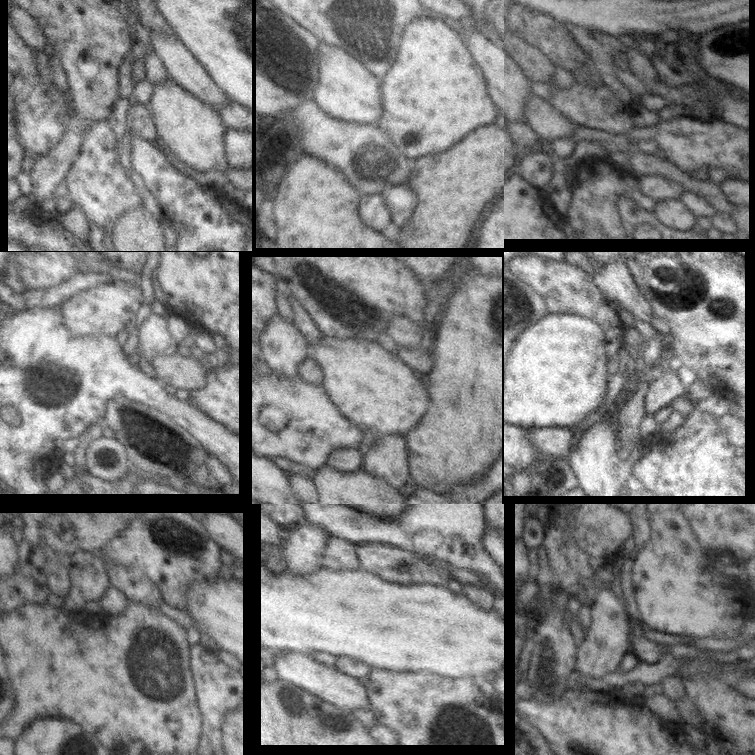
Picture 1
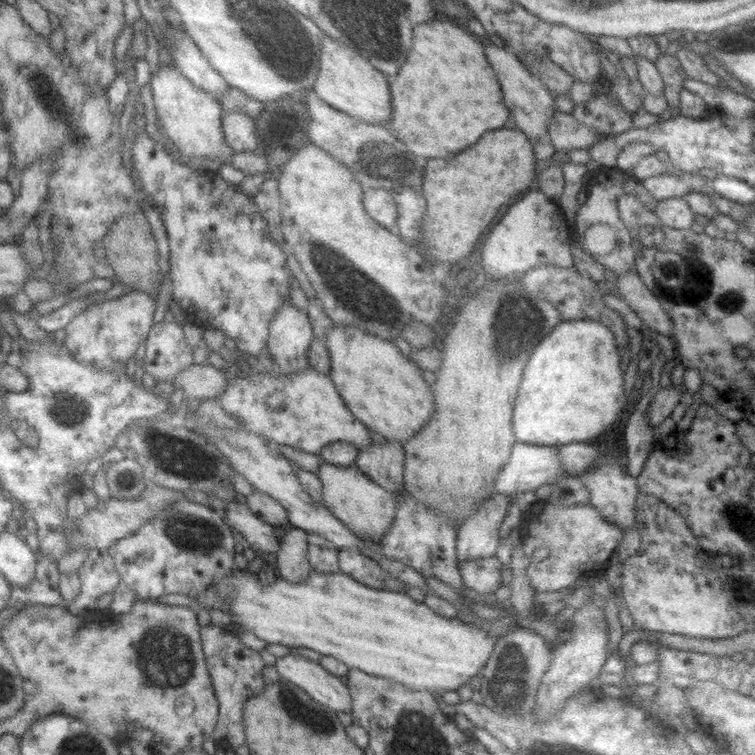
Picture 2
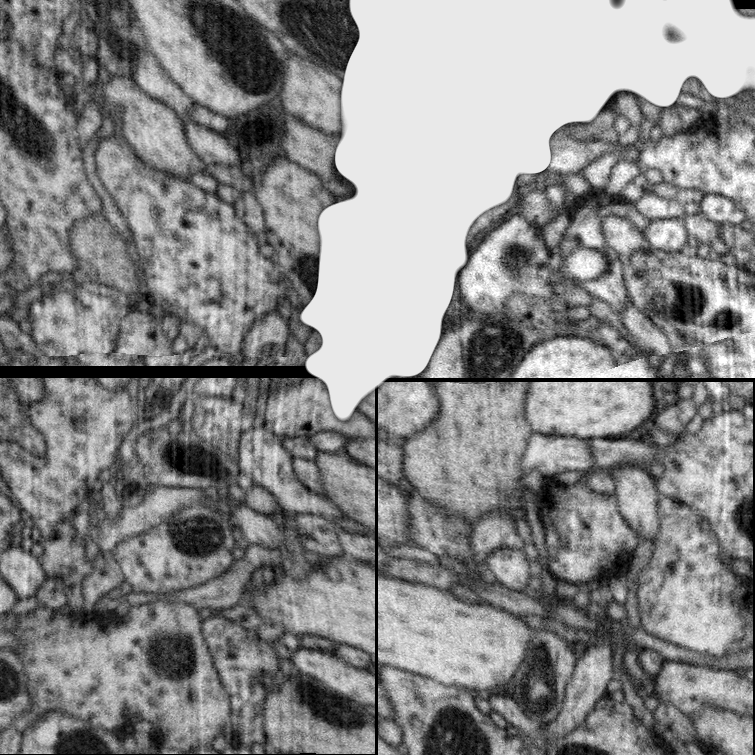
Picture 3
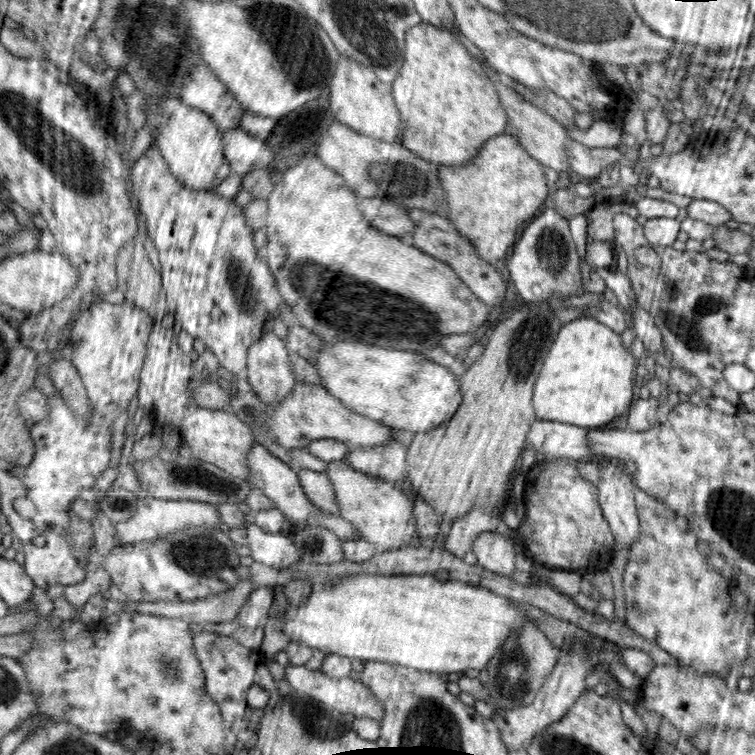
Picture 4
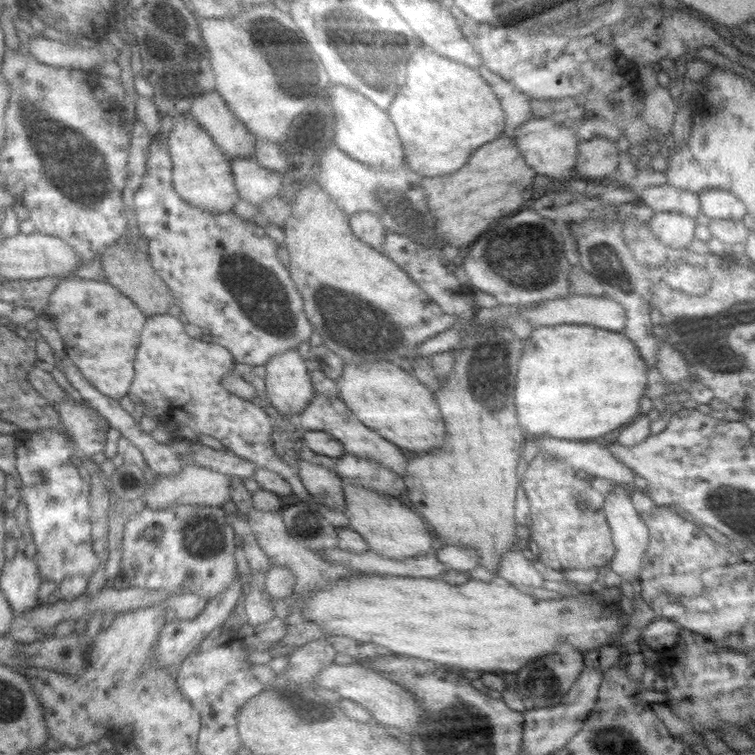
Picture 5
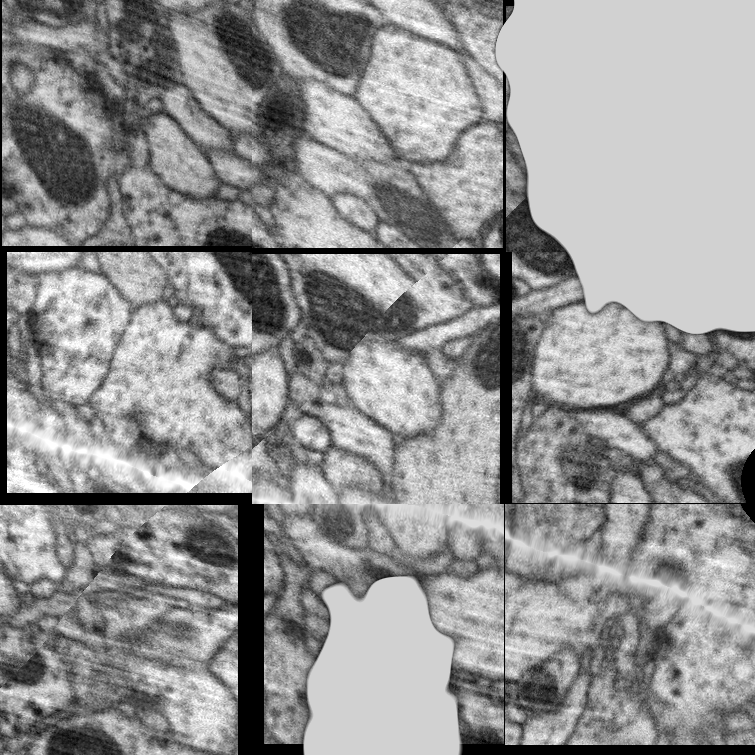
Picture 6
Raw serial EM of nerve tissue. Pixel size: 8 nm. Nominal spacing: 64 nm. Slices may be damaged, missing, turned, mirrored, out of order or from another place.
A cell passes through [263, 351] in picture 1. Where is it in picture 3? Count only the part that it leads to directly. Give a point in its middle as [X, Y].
[265, 343]

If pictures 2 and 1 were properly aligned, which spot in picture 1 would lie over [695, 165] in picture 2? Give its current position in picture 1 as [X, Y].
[695, 166]

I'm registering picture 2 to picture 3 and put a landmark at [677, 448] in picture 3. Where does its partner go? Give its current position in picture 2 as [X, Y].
[650, 449]

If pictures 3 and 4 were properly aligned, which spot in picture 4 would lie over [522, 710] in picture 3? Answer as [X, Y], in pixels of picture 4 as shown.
[495, 691]

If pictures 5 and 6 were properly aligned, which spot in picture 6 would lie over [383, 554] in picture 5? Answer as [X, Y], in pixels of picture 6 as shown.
[409, 548]

